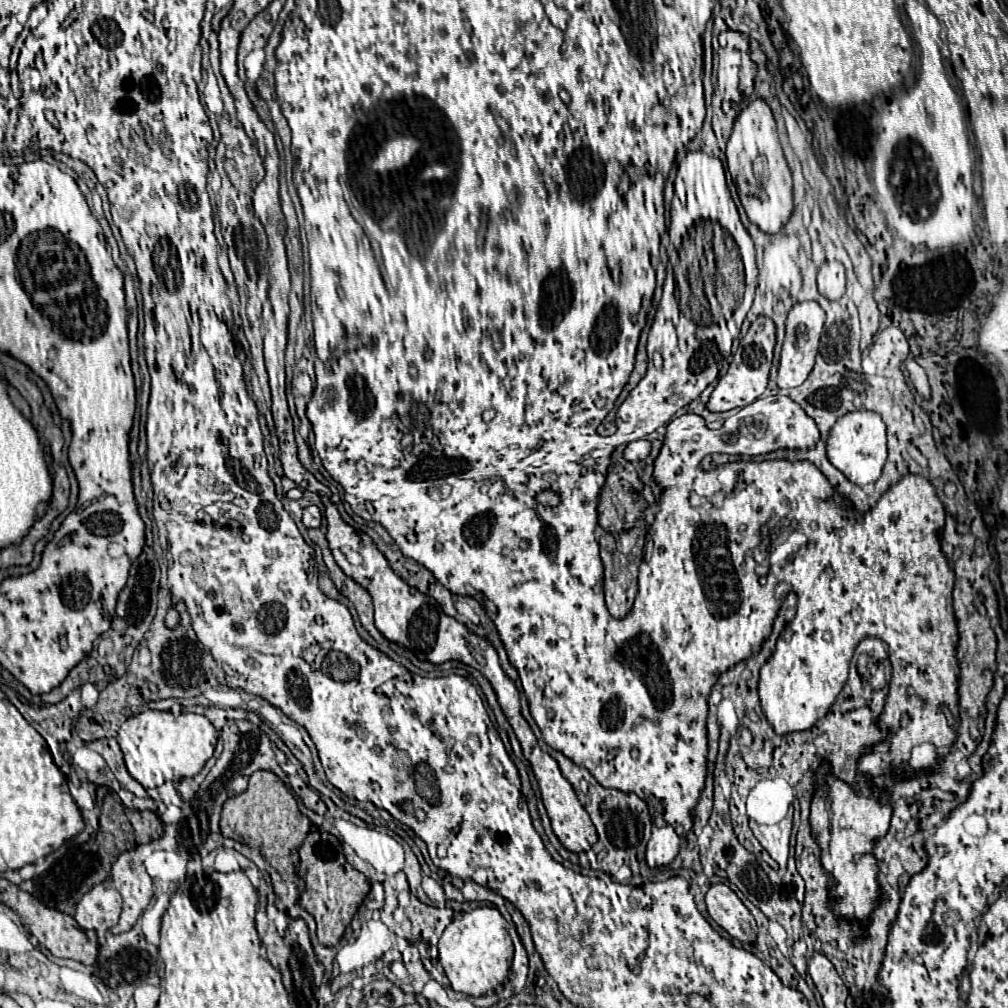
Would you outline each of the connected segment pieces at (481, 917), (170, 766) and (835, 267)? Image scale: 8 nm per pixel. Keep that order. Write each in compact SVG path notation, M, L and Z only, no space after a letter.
M476 908L458 918L454 918L444 934L440 936L440 964L450 980L452 990L462 992L466 996L484 996L488 990L494 990L504 982L510 970L508 958L514 954L512 938L506 926L514 926L508 922L496 908Z
M144 710L138 716L128 718L118 730L118 744L124 754L128 772L144 786L161 786L168 778L196 776L202 766L212 758L218 732L206 716L182 712L174 716L172 712Z
M824 262L818 270L818 290L828 300L838 300L846 290L846 276L842 262Z

